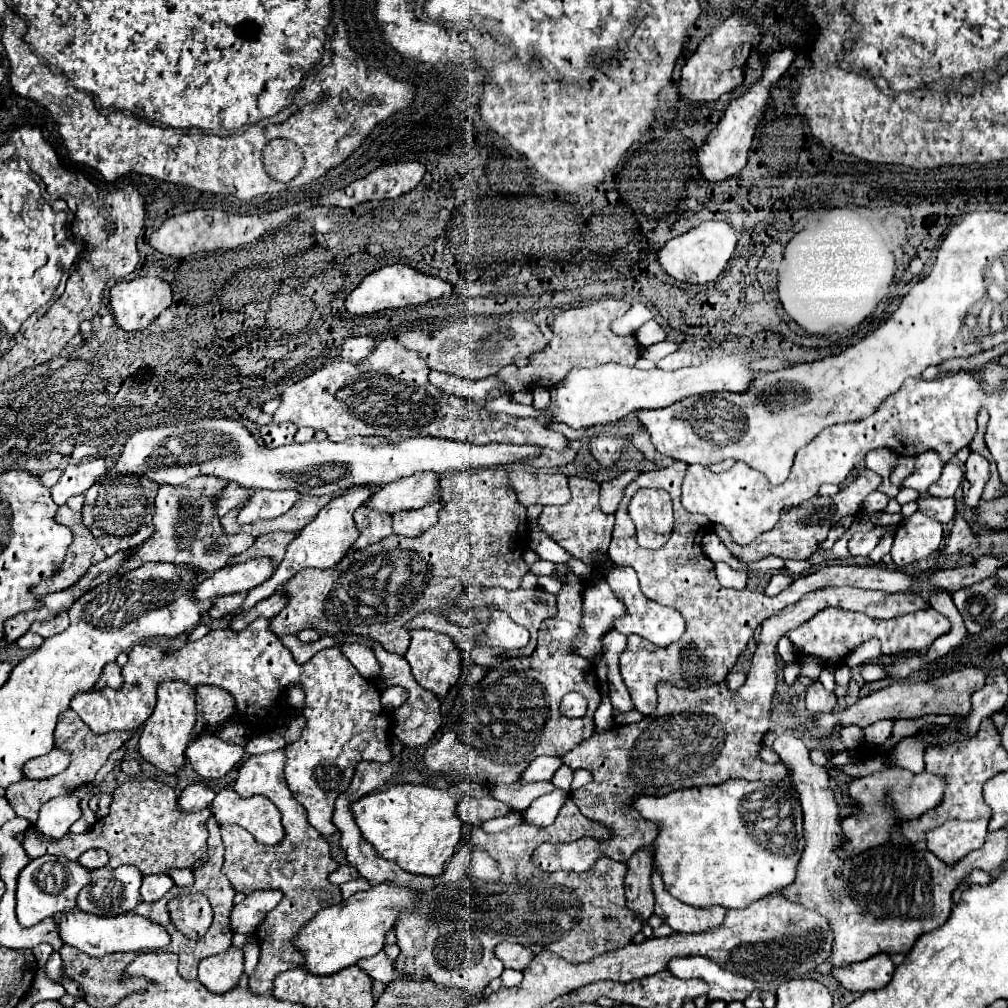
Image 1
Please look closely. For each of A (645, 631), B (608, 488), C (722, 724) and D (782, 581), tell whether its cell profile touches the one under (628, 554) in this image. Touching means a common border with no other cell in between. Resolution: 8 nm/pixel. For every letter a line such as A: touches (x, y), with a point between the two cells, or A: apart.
A: touches (654, 602)
B: touches (623, 492)
C: touches (835, 586)
D: touches (778, 593)

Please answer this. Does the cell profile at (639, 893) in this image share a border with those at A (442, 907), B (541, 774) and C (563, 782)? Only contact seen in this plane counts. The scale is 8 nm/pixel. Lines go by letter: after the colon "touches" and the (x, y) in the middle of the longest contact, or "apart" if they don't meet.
A: touches (625, 897)
B: apart
C: apart

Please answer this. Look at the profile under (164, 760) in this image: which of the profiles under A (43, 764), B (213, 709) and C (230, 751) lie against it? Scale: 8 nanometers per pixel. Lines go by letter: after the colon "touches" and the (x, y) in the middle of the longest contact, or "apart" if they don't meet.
A: apart
B: touches (196, 713)
C: touches (187, 746)

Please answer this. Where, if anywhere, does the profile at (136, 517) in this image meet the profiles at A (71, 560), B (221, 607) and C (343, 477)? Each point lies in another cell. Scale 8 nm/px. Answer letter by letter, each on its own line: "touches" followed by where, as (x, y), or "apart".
A: touches (92, 535)
B: apart
C: touches (141, 475)

